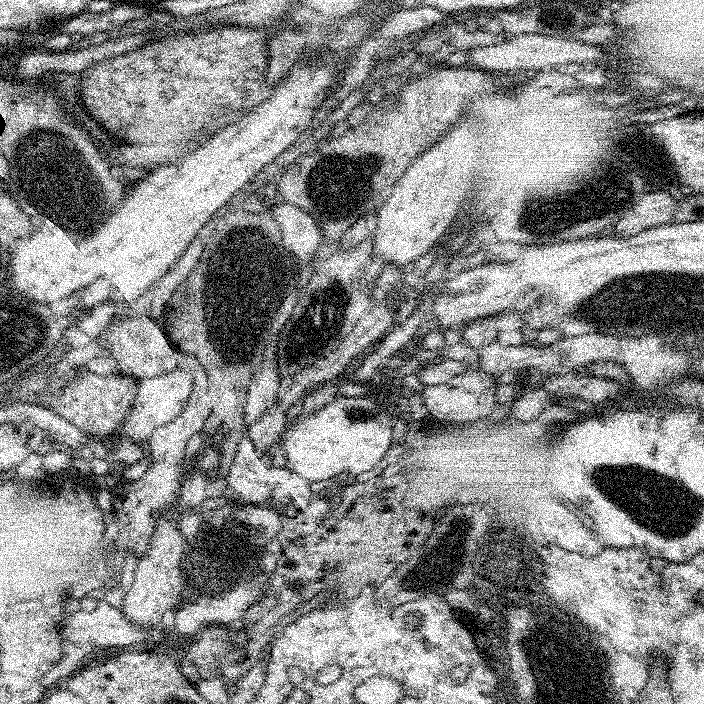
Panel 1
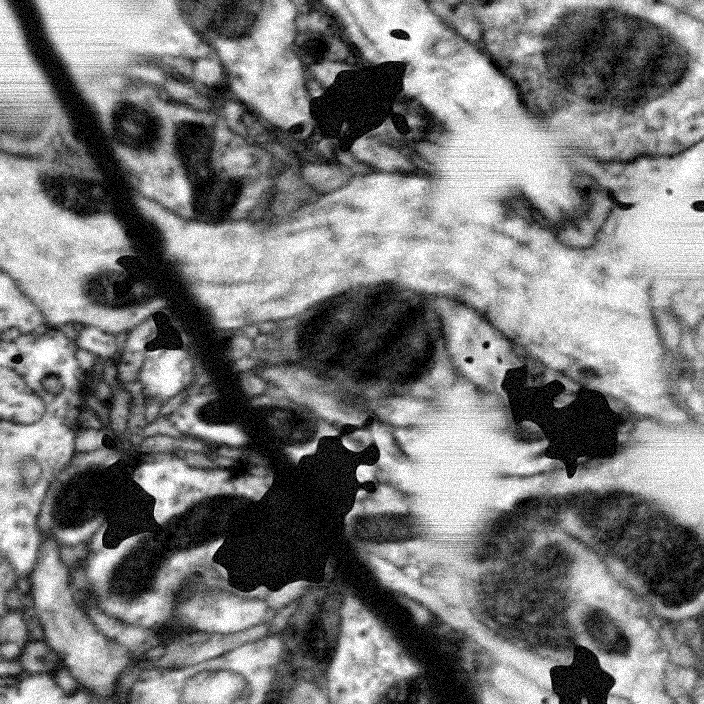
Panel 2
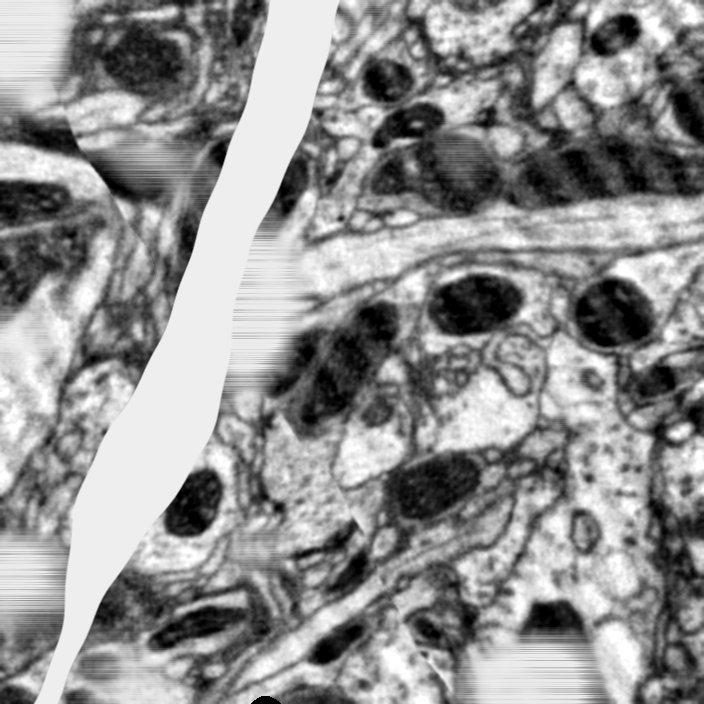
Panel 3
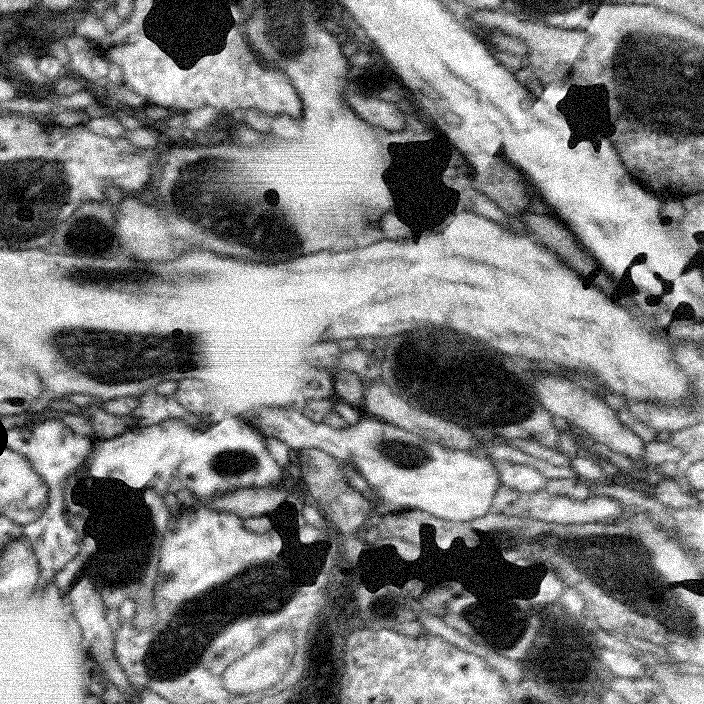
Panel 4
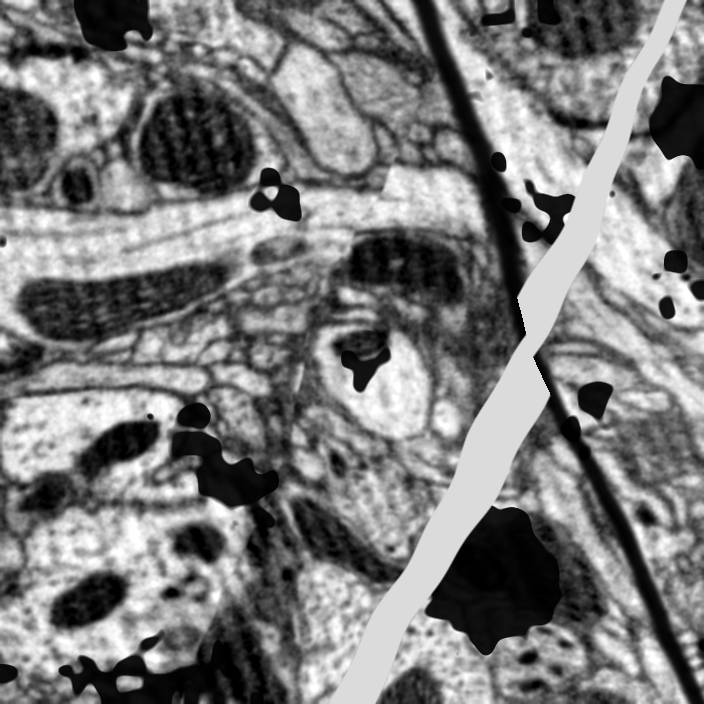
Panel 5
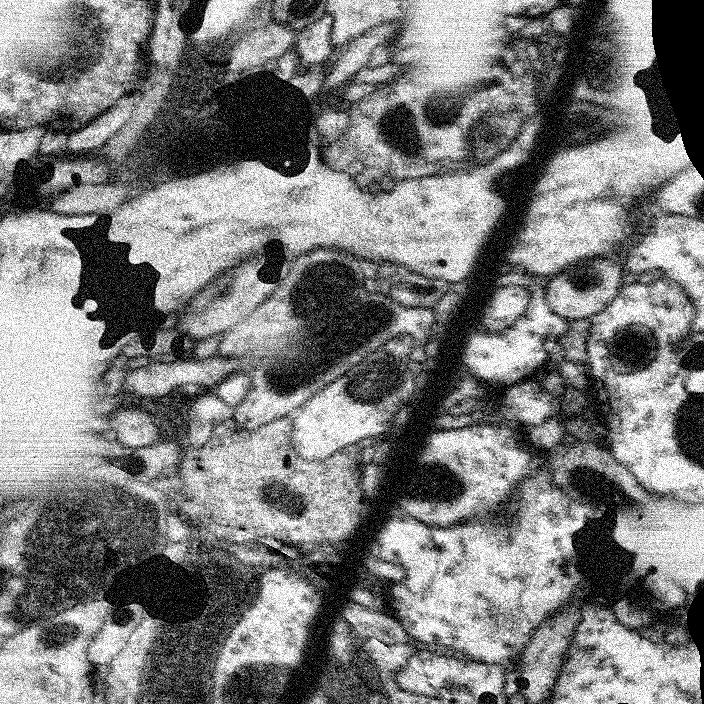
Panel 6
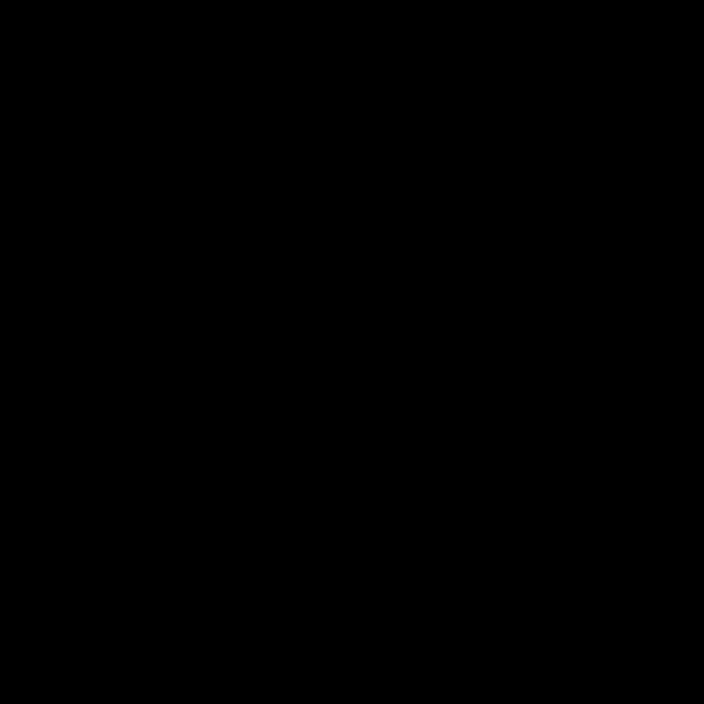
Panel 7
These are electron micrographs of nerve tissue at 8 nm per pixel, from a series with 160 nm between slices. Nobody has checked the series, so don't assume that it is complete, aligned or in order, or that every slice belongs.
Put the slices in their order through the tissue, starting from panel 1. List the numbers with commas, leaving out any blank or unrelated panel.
1, 5, 4, 2, 6, 3

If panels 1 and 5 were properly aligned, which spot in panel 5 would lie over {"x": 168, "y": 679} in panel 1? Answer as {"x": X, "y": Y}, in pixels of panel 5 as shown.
{"x": 609, "y": 696}

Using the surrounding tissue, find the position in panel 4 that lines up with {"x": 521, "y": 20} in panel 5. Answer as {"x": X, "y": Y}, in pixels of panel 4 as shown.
{"x": 614, "y": 78}

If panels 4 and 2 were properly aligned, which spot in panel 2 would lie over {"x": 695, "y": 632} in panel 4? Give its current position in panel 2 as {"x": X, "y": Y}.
{"x": 598, "y": 628}

